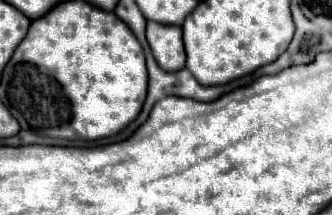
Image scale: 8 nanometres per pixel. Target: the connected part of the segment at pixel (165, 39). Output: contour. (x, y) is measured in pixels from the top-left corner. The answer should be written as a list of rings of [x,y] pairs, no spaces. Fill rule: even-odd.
[[[148,24],[146,40],[154,54],[158,66],[166,72],[176,72],[184,68],[184,48],[180,28],[158,28],[158,24]]]

